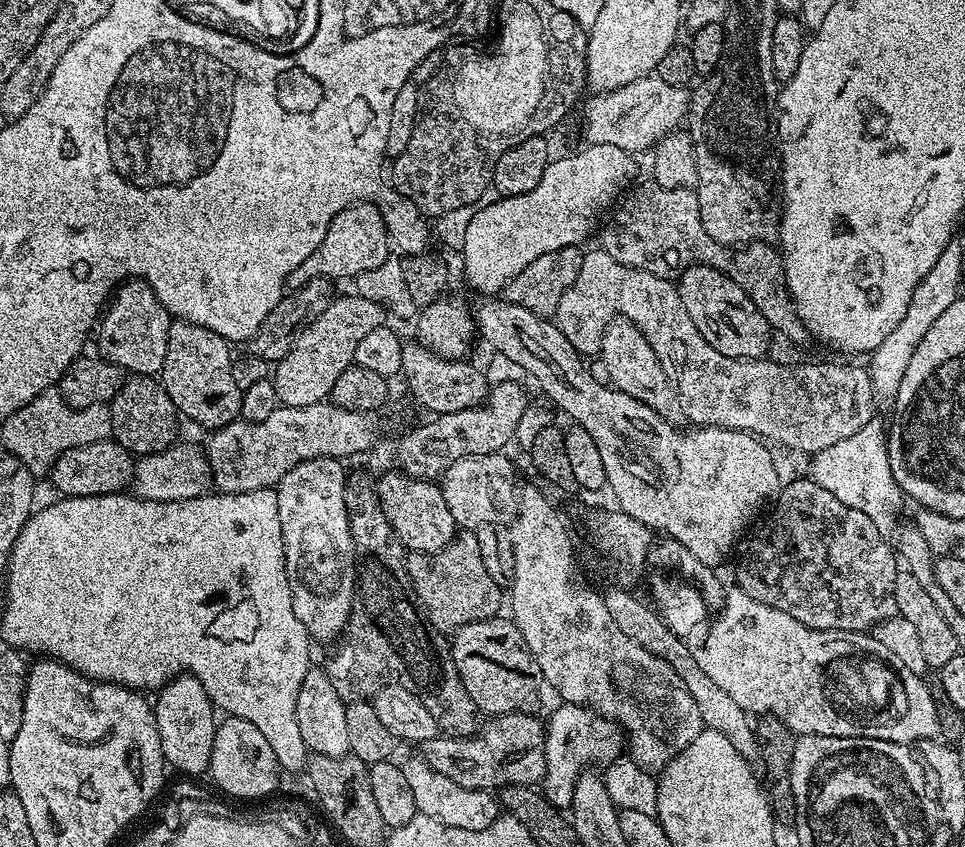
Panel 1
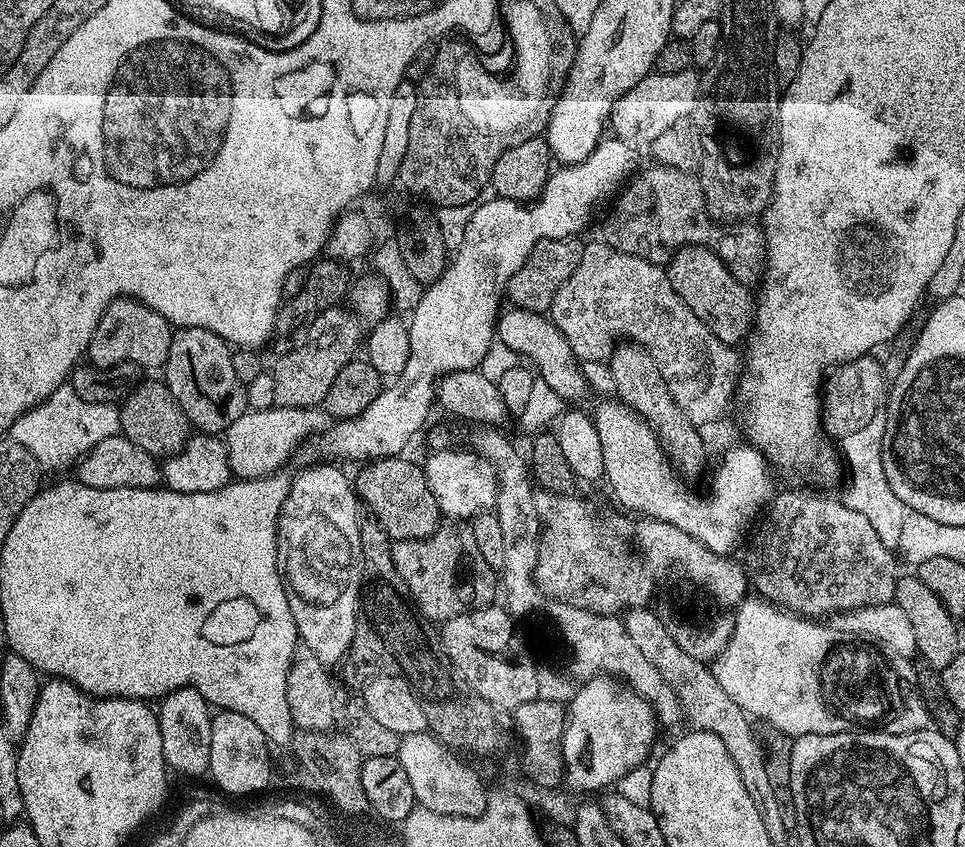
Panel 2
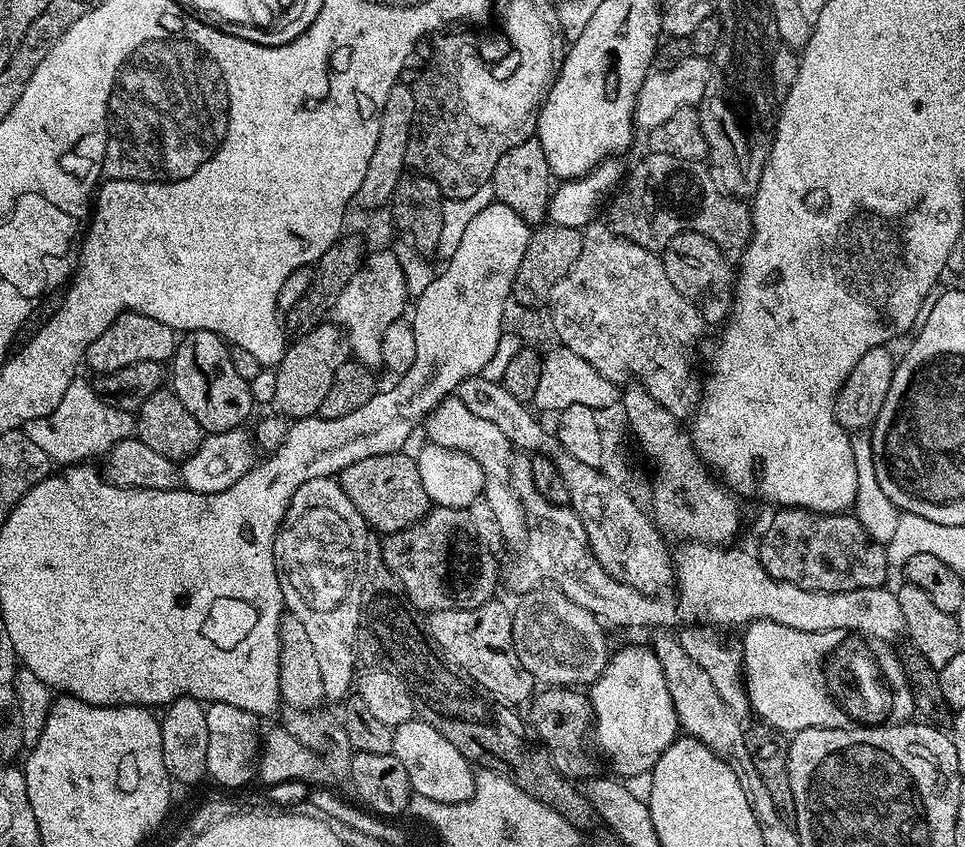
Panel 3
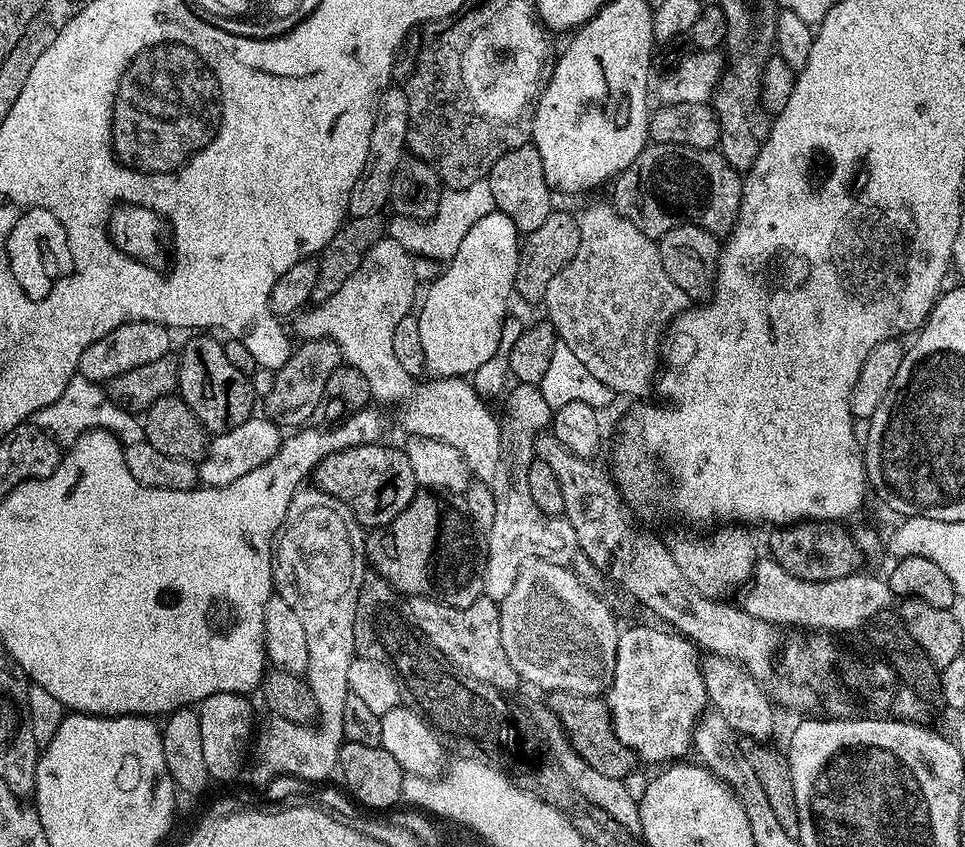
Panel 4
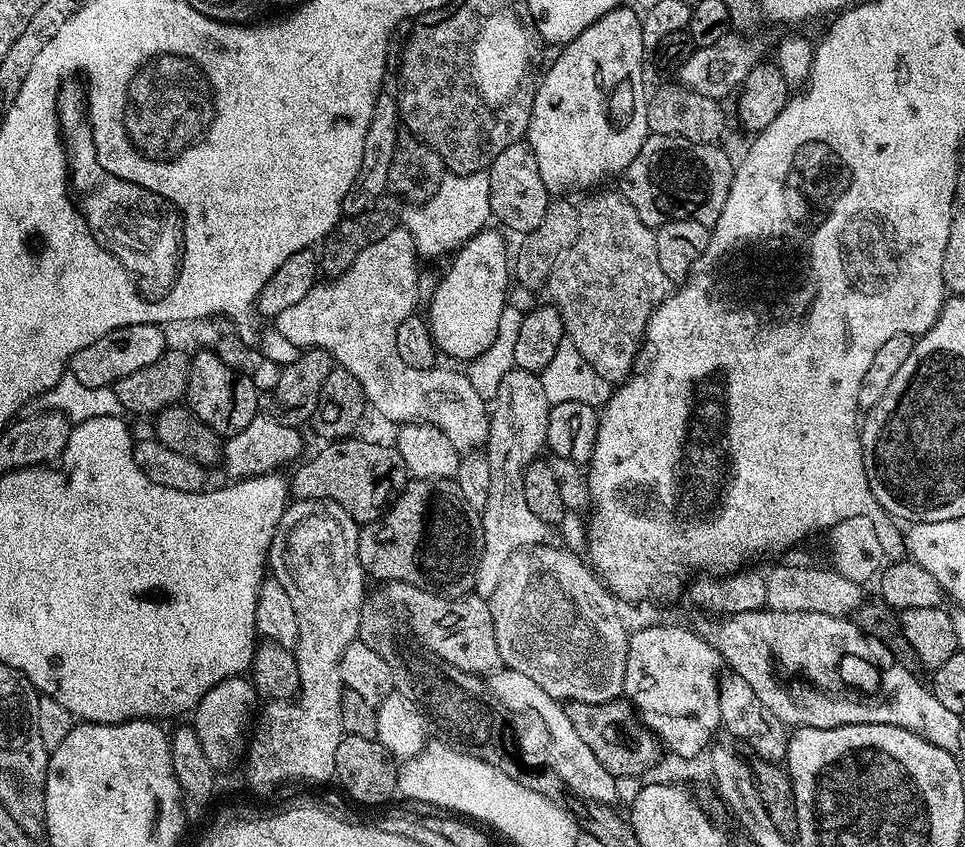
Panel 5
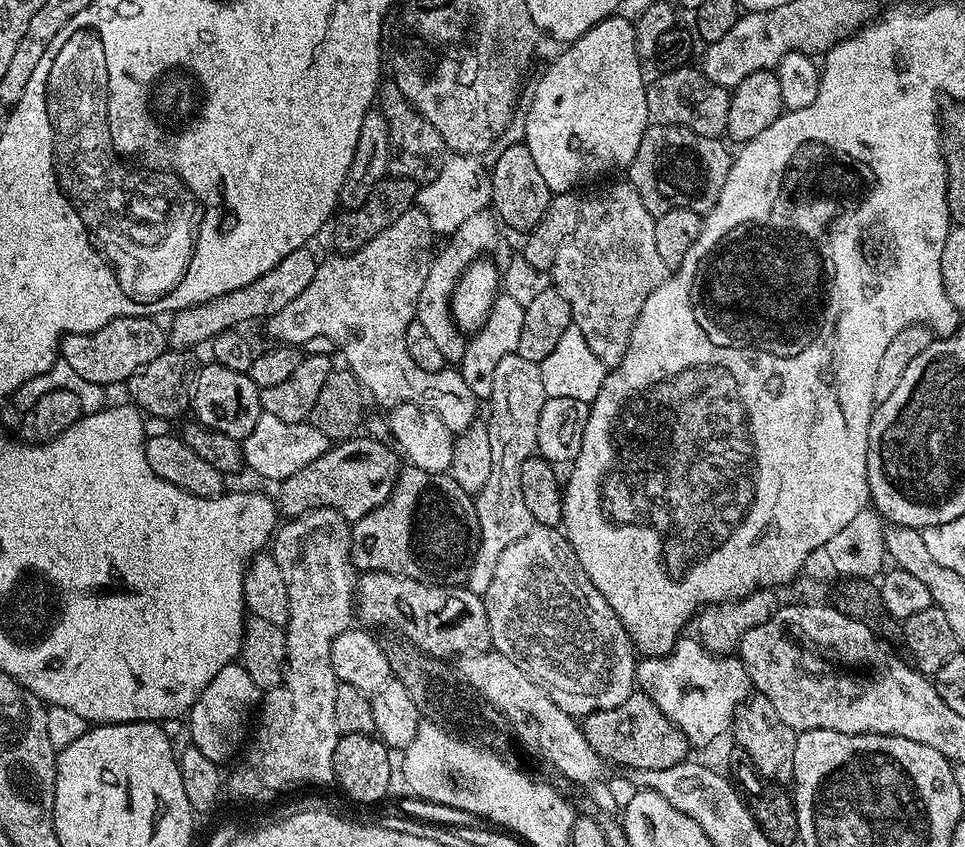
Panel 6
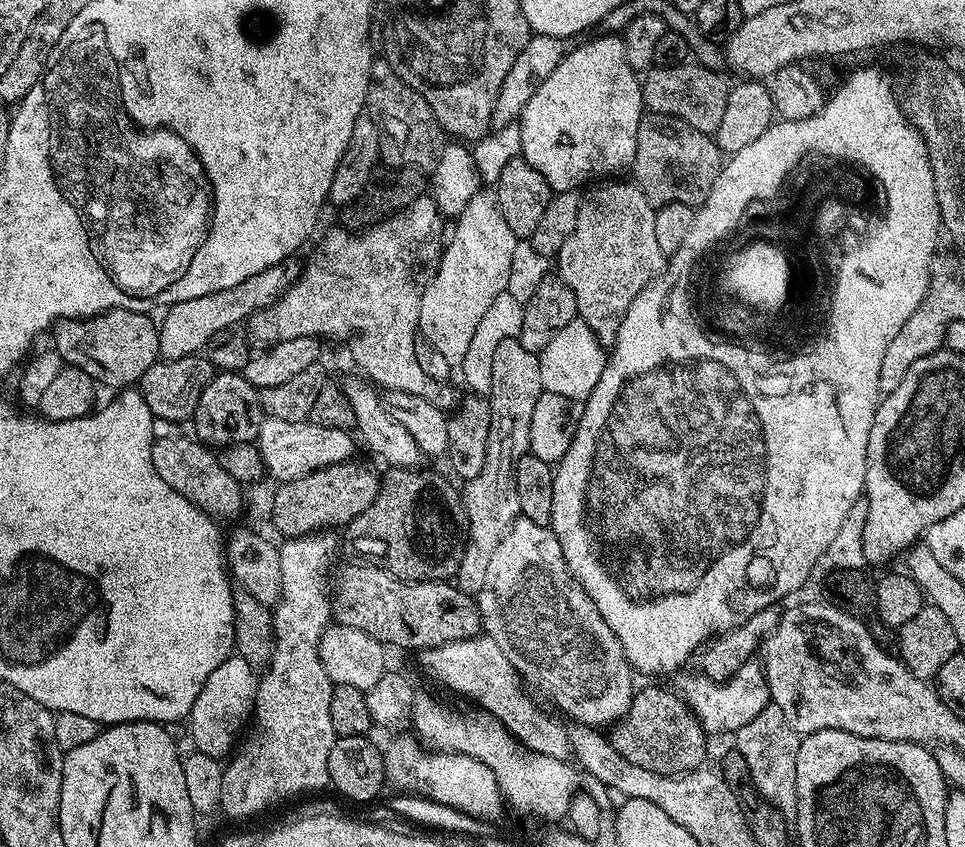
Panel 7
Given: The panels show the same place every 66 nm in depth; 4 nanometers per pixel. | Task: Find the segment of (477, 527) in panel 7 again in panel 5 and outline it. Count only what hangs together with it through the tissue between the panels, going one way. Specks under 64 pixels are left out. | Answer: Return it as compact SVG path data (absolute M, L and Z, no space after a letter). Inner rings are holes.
M513 367L502 378L498 394L490 404L486 455L490 462L489 497L480 521L484 527L484 549L479 559L473 591L484 599L493 596L513 552L532 547L528 543L528 509L523 489L526 466L537 459L536 452L547 443L551 402L546 397L541 377Z

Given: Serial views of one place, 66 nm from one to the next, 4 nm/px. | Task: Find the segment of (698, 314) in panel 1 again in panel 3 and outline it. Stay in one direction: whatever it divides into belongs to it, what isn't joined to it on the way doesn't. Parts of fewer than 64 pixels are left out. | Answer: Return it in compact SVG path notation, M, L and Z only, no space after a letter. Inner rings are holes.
M683 232L664 248L662 253L666 278L674 282L674 290L682 294L700 312L700 317L709 325L719 325L727 321L732 311L732 294L734 291L734 268L729 257L710 238L697 232Z

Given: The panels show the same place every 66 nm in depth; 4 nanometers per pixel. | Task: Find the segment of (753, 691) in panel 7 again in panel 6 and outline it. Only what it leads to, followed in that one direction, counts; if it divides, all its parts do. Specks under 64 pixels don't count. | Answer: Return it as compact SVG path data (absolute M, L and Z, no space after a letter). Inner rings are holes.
M691 639L677 640L667 656L649 656L641 659L636 666L636 682L639 691L646 693L655 702L658 710L662 710L662 714L666 714L666 718L670 718L670 722L674 722L674 726L682 730L689 745L696 749L714 743L727 728L729 731L733 727L736 713L740 705L749 699L753 687L744 663L735 655L714 656L705 650L699 639Z

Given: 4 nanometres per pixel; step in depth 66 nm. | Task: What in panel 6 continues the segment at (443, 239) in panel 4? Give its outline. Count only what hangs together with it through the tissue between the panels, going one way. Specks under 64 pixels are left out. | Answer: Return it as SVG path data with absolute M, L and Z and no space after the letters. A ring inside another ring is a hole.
M449 155L434 182L423 185L418 192L418 208L428 219L433 233L451 234L474 214L485 211L492 203L492 174L479 156Z

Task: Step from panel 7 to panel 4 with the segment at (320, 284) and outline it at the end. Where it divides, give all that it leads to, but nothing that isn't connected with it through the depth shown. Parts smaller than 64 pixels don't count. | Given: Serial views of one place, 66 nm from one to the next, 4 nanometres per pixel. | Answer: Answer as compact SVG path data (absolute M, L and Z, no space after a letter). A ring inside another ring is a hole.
M381 238L368 251L366 258L362 258L362 266L358 266L358 270L354 270L354 274L350 274L350 278L346 278L346 282L342 286L342 290L338 290L338 294L319 301L315 306L312 306L316 308L309 307L295 317L296 332L300 335L301 341L333 340L340 348L343 363L349 368L358 370L358 374L362 374L362 378L366 378L366 382L370 386L372 400L377 405L404 404L404 413L401 414L400 420L404 423L408 434L434 438L438 442L446 442L446 446L454 446L454 450L458 450L458 454L464 456L469 473L479 483L491 485L500 461L501 421L498 416L488 410L483 402L485 399L478 395L476 389L467 379L459 376L445 376L443 378L428 378L425 384L416 384L420 383L417 377L402 370L398 358L394 355L394 329L397 328L398 322L402 322L402 318L410 315L418 300L418 292L416 296L416 268L412 265L412 260L414 261L413 253L409 252L399 240Z

